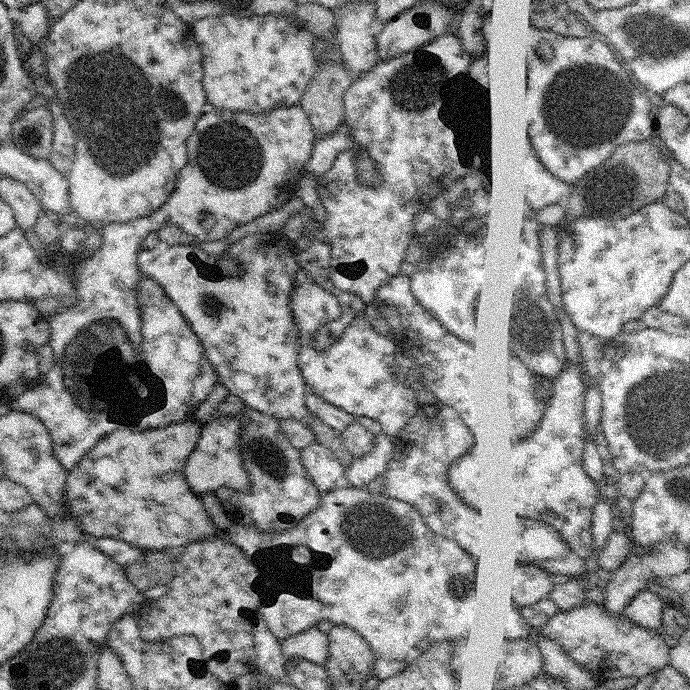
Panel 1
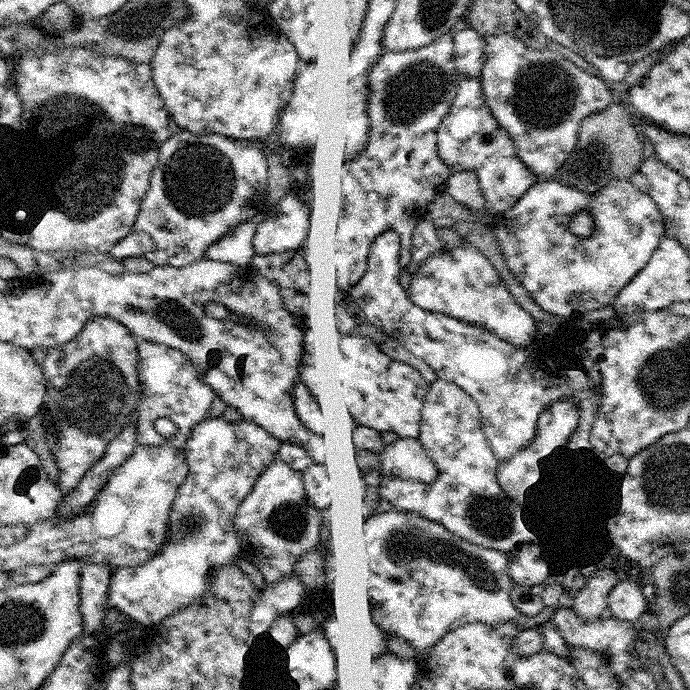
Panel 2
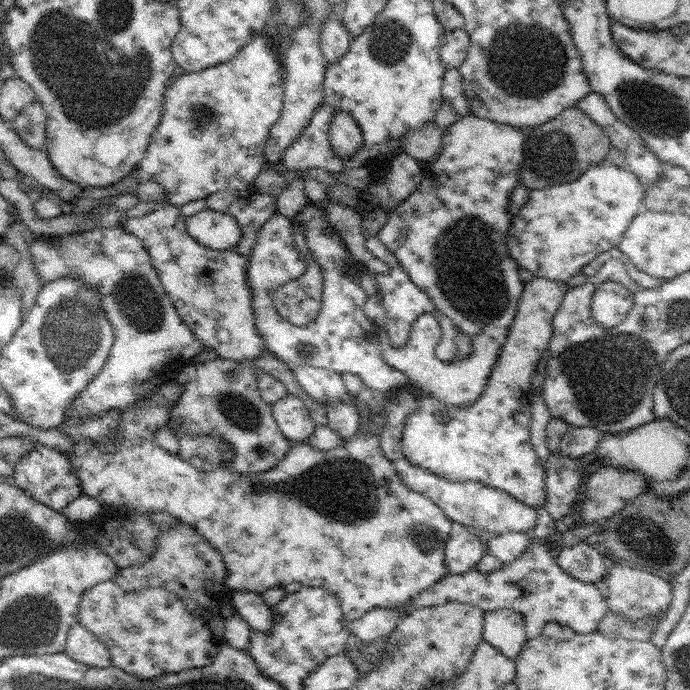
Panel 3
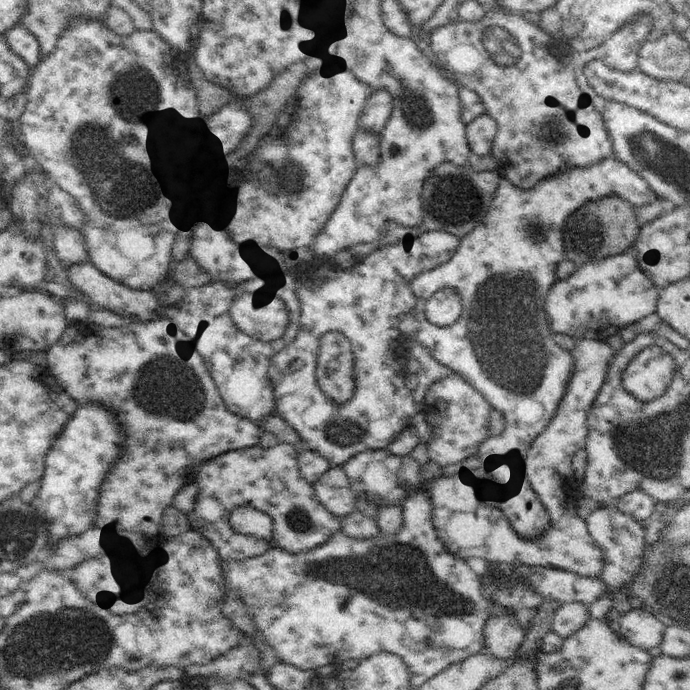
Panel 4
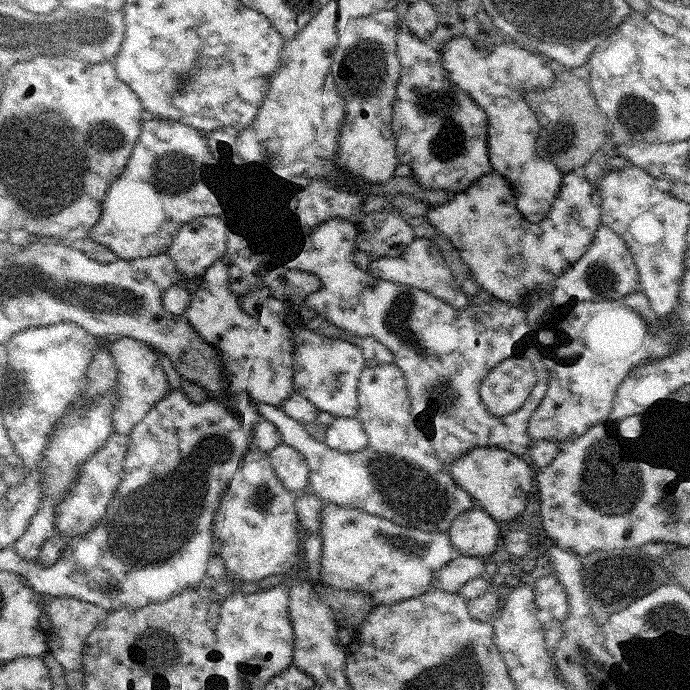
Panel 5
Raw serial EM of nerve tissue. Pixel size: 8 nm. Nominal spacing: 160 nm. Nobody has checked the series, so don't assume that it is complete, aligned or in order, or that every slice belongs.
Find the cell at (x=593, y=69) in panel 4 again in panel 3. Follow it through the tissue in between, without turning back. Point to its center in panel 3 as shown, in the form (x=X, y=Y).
(x=660, y=51)

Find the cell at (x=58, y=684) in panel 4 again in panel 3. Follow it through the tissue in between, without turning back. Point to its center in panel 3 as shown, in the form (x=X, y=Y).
(x=0, y=530)

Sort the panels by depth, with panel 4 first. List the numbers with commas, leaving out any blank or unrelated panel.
4, 3, 1, 2, 5

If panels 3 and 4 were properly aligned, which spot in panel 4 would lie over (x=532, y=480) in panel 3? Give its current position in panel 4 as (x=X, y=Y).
(x=582, y=548)

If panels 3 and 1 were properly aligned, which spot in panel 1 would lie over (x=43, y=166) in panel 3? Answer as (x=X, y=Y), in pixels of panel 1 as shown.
(x=77, y=206)

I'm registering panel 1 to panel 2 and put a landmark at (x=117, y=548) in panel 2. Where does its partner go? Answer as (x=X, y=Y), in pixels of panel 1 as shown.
(x=115, y=514)

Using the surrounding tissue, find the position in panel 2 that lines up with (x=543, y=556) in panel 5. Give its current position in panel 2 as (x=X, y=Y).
(x=605, y=567)

